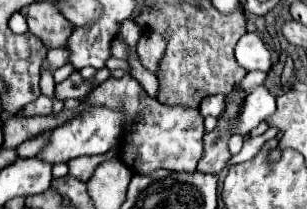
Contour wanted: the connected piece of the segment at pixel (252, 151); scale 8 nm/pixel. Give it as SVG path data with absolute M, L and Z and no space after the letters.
M269 127L268 130L261 136L250 137L244 142L243 149L237 155L230 158L228 164L238 164L251 160L261 150L263 144L272 138L275 138L278 133L277 128Z

